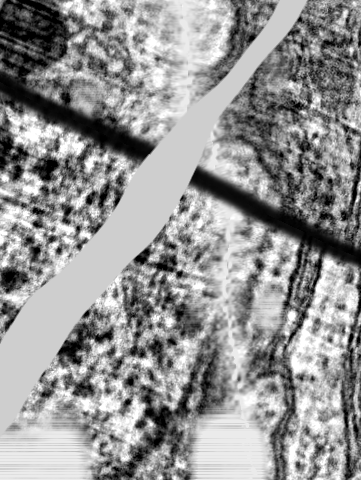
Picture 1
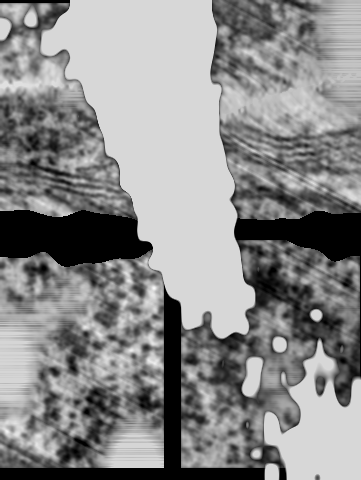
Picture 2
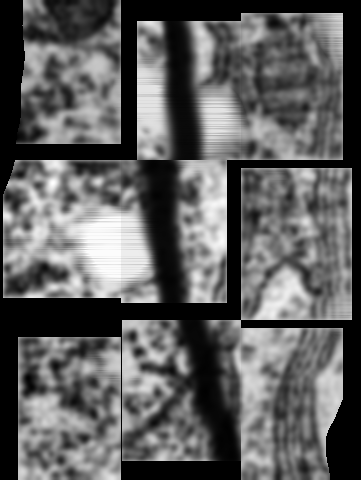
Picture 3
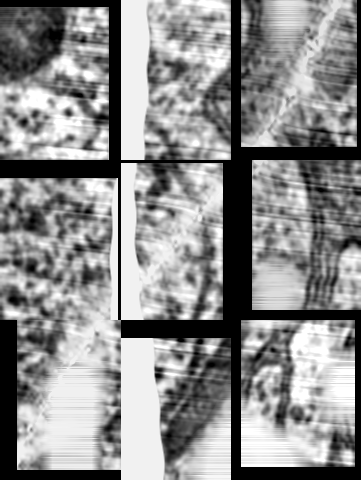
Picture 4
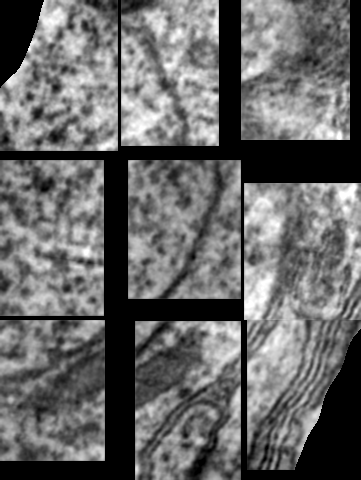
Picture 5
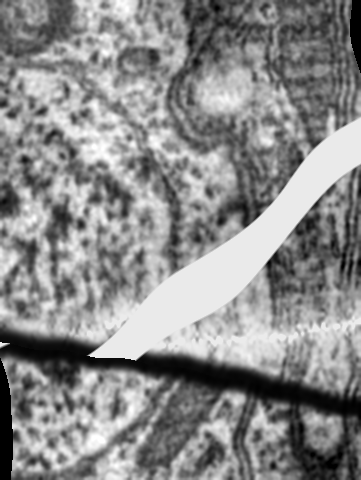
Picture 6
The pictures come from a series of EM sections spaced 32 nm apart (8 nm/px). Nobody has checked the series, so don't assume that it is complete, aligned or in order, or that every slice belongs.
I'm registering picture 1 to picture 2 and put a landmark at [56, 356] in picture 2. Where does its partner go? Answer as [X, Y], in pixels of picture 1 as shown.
[98, 352]

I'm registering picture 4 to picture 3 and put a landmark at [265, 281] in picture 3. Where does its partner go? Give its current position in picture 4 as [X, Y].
[339, 250]

